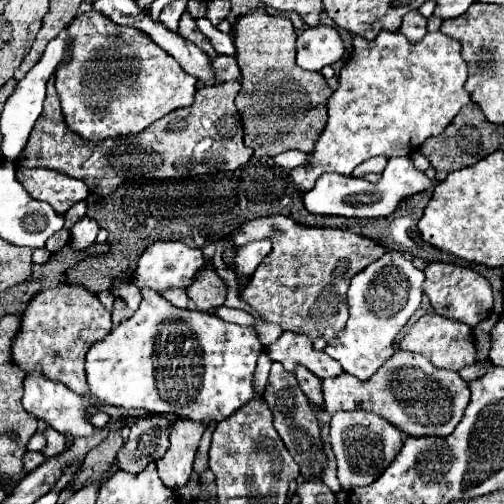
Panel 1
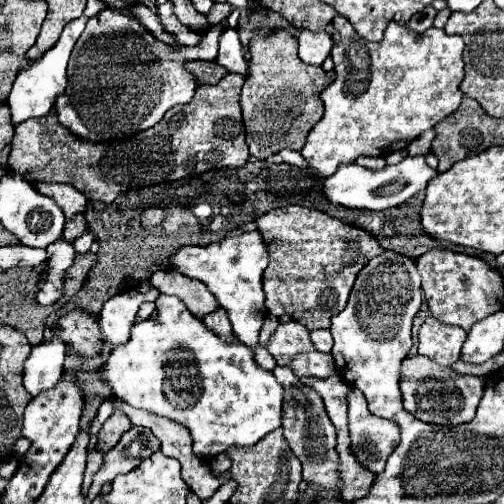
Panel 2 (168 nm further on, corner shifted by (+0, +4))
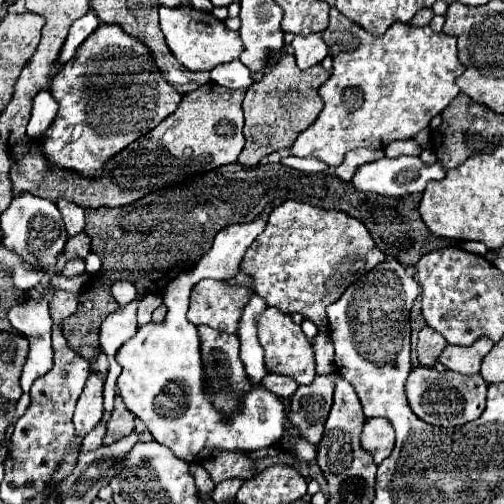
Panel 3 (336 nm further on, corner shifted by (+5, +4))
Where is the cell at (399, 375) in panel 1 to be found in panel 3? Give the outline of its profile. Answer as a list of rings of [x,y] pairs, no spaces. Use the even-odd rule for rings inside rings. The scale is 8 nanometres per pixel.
[[[415,366],[409,372],[405,394],[407,394],[411,410],[423,422],[433,424],[433,426],[461,426],[461,424],[467,424],[479,418],[479,414],[483,412],[487,382],[481,378],[481,374],[465,376],[465,374],[457,374],[451,370],[437,372],[435,368]]]

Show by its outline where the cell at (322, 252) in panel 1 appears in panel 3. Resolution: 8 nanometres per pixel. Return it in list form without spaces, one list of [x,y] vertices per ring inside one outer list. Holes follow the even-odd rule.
[[[283,202],[271,212],[265,230],[247,250],[241,268],[253,276],[255,292],[265,298],[267,306],[285,314],[299,312],[321,330],[327,328],[327,306],[337,302],[349,284],[383,260],[385,254],[377,250],[363,222],[337,210]]]

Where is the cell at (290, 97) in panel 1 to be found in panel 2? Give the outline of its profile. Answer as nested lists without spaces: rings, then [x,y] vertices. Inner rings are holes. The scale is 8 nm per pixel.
[[[278,30],[266,38],[254,34],[248,52],[250,74],[242,86],[240,106],[250,156],[266,160],[284,148],[300,150],[306,144],[308,132],[324,114],[320,92],[332,82],[332,78],[322,66],[308,66],[298,58],[296,38],[286,30]]]

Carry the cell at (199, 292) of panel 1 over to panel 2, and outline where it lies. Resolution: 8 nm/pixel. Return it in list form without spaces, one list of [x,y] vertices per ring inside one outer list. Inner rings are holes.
[[[224,308],[208,314],[202,322],[204,322],[204,326],[208,326],[208,330],[212,330],[214,334],[218,334],[226,342],[234,342],[234,332],[232,332],[230,320],[228,320],[228,314],[226,314]]]

